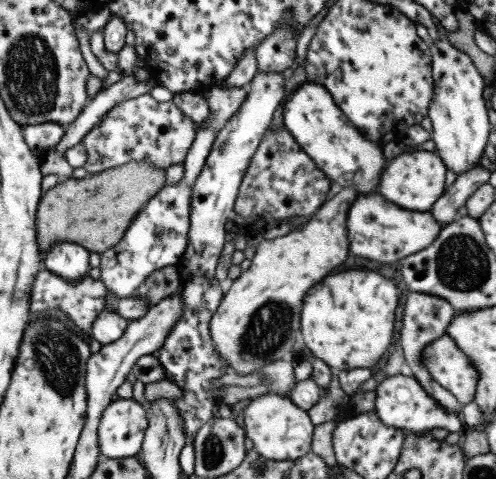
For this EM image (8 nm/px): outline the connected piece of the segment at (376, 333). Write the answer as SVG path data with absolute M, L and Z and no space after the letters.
M348 270L338 276L326 276L320 284L312 288L312 292L304 295L302 304L302 320L300 325L302 341L308 350L328 366L338 370L354 368L370 368L378 370L392 350L394 324L396 324L396 306L400 300L400 290L396 284L376 272L366 270Z

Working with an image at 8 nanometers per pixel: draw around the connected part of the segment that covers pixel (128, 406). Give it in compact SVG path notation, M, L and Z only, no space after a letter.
M134 399L112 401L97 432L99 452L110 459L139 457L148 429L148 412Z

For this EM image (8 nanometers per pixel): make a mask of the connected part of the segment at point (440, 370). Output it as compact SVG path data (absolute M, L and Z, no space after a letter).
M448 335L428 344L423 352L423 363L432 379L448 390L458 403L465 405L474 401L479 372Z

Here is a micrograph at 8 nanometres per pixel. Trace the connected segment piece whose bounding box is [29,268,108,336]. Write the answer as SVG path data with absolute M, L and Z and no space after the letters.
M42 268L34 279L31 290L30 312L48 312L48 310L62 310L72 322L80 328L84 334L91 336L91 328L96 317L105 308L105 295L107 294L105 284L100 280L90 277L89 272L77 283L63 279L46 268Z

